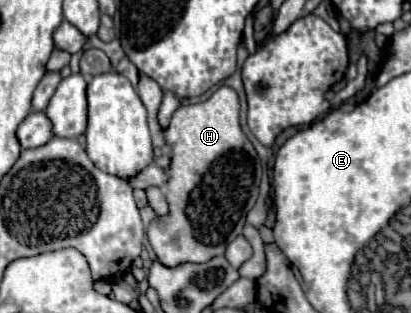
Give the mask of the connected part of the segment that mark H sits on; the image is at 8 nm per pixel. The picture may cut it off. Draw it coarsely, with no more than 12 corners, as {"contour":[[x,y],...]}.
{"contour":[[236,92],[180,106],[168,212],[148,226],[164,266],[208,262],[258,198]]}

